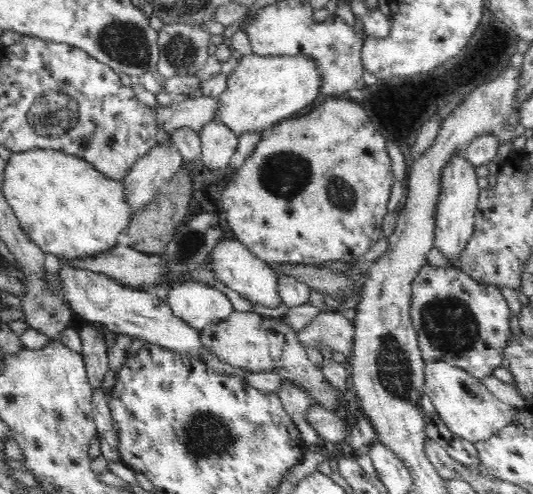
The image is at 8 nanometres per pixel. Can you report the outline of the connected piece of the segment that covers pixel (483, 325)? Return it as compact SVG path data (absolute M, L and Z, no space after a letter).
M426 261L417 270L409 288L409 318L417 333L417 346L421 351L424 366L443 362L467 372L475 380L483 382L487 376L504 363L504 352L508 348L511 332L511 310L501 294L501 287L485 284L464 273L459 266L449 264L447 268L433 266Z

